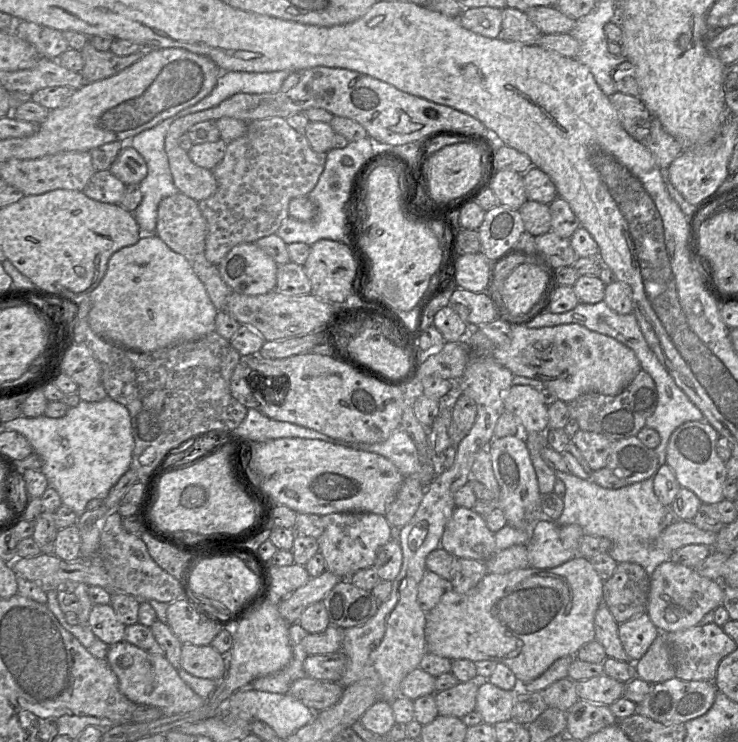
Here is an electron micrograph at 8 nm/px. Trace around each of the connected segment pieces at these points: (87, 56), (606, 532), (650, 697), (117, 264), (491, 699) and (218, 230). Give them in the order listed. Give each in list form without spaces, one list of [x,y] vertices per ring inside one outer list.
[[[89,40],[80,50],[84,60],[84,66],[80,73],[85,83],[93,83],[117,74],[137,62],[145,51],[146,50],[141,50],[126,56],[119,56],[110,50],[97,50]]]
[[[555,472],[557,479],[562,480],[566,487],[563,496],[564,509],[556,520],[559,524],[577,524],[584,535],[609,539],[612,546],[607,554],[617,563],[631,562],[641,565],[649,576],[658,565],[670,560],[673,552],[654,547],[654,541],[668,526],[669,509],[655,495],[653,477],[619,489],[608,489],[571,473]]]
[[[674,677],[653,685],[645,699],[637,704],[636,713],[666,725],[685,723],[704,715],[713,705],[717,692],[714,681],[685,681]]]
[[[157,235],[143,236],[132,245],[116,251],[108,261],[106,273],[99,285],[89,294],[91,309],[88,322],[99,337],[120,347],[152,352],[183,342],[198,340],[215,331],[218,310],[210,300],[204,284],[192,264],[170,249]]]
[[[479,681],[475,710],[481,715],[483,722],[495,725],[512,720],[515,691],[501,689],[489,682]]]
[[[269,117],[248,122],[245,134],[227,144],[223,159],[212,169],[217,181],[216,192],[198,202],[208,227],[205,258],[218,266],[236,245],[255,243],[262,237],[275,234],[281,222],[289,216],[290,200],[308,195],[314,189],[325,161],[326,153],[315,152],[305,135],[289,126],[285,118]]]

